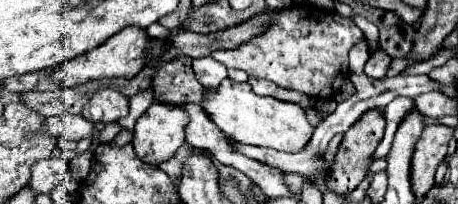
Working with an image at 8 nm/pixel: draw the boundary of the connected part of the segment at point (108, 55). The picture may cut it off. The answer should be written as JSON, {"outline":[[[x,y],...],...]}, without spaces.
{"outline":[[[136,27],[122,29],[120,33],[116,33],[116,37],[110,37],[104,45],[100,45],[100,49],[92,49],[92,53],[74,57],[72,61],[66,61],[64,65],[56,67],[52,71],[52,79],[60,83],[60,87],[78,87],[92,79],[114,79],[114,77],[132,79],[146,65],[146,57],[144,57],[146,43],[148,43],[148,35],[144,29],[136,29]]]}

